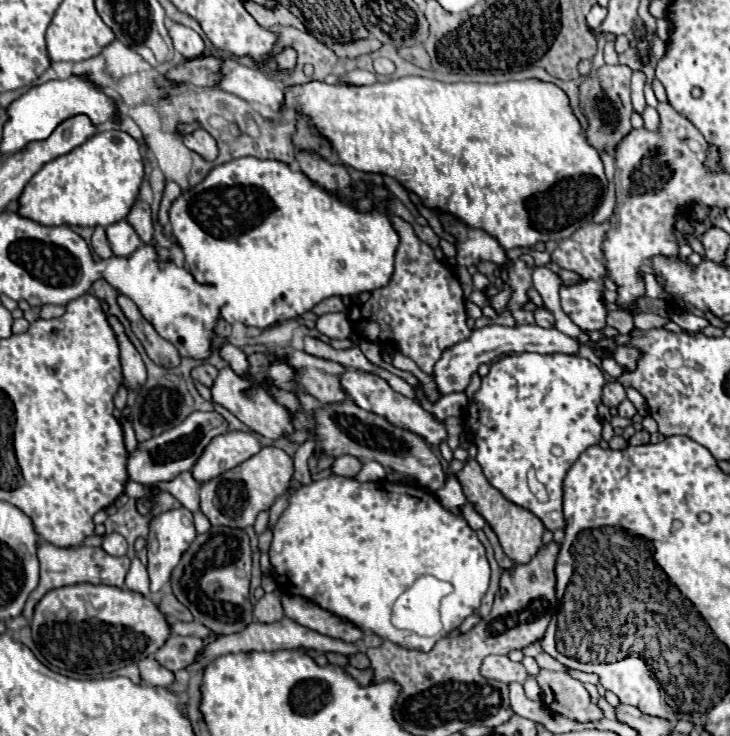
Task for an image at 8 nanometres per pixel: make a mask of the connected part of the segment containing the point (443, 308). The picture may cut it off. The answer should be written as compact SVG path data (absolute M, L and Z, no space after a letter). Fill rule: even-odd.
M390 216L390 220L400 234L394 276L388 286L356 296L352 300L350 320L360 336L372 342L394 342L404 356L410 356L428 374L444 346L454 346L470 334L462 288L454 272L434 258L432 248L416 238L408 222L398 216Z

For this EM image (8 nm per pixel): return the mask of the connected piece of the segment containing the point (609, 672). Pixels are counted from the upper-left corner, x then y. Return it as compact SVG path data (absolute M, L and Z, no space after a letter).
M552 616L548 628L541 639L542 649L558 660L562 664L566 664L568 668L574 670L580 670L580 672L596 672L600 676L600 684L614 692L620 702L624 704L632 704L636 708L640 708L644 714L650 714L650 716L660 716L660 718L670 718L670 706L666 704L664 700L664 692L662 692L662 686L658 682L657 678L653 675L652 671L646 665L646 662L638 656L626 656L624 660L618 660L618 662L612 662L612 664L598 664L598 662L584 663L578 661L576 658L567 657L564 654L559 653L556 650L556 633L557 633L557 617Z

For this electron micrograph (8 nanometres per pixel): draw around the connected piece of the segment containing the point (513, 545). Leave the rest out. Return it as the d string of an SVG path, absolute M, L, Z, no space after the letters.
M468 458L464 462L464 468L460 472L456 472L456 478L458 482L462 484L462 490L464 490L464 496L468 502L472 502L476 506L476 510L486 518L486 522L492 526L492 530L496 532L506 556L512 560L512 562L518 562L518 564L524 564L524 562L530 562L532 556L536 554L536 550L542 546L542 534L544 534L544 524L542 520L532 514L530 510L522 508L522 506L516 506L514 502L506 500L502 496L502 492L498 492L482 474L480 470L480 464L474 460L474 458Z

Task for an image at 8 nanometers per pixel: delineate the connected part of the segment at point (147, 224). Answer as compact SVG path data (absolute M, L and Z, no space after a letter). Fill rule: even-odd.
M138 200L138 202L132 206L132 210L130 210L130 214L128 214L126 220L134 226L134 230L138 232L138 236L140 236L142 242L150 242L150 240L152 240L154 224L152 224L152 210L150 210L150 204Z

